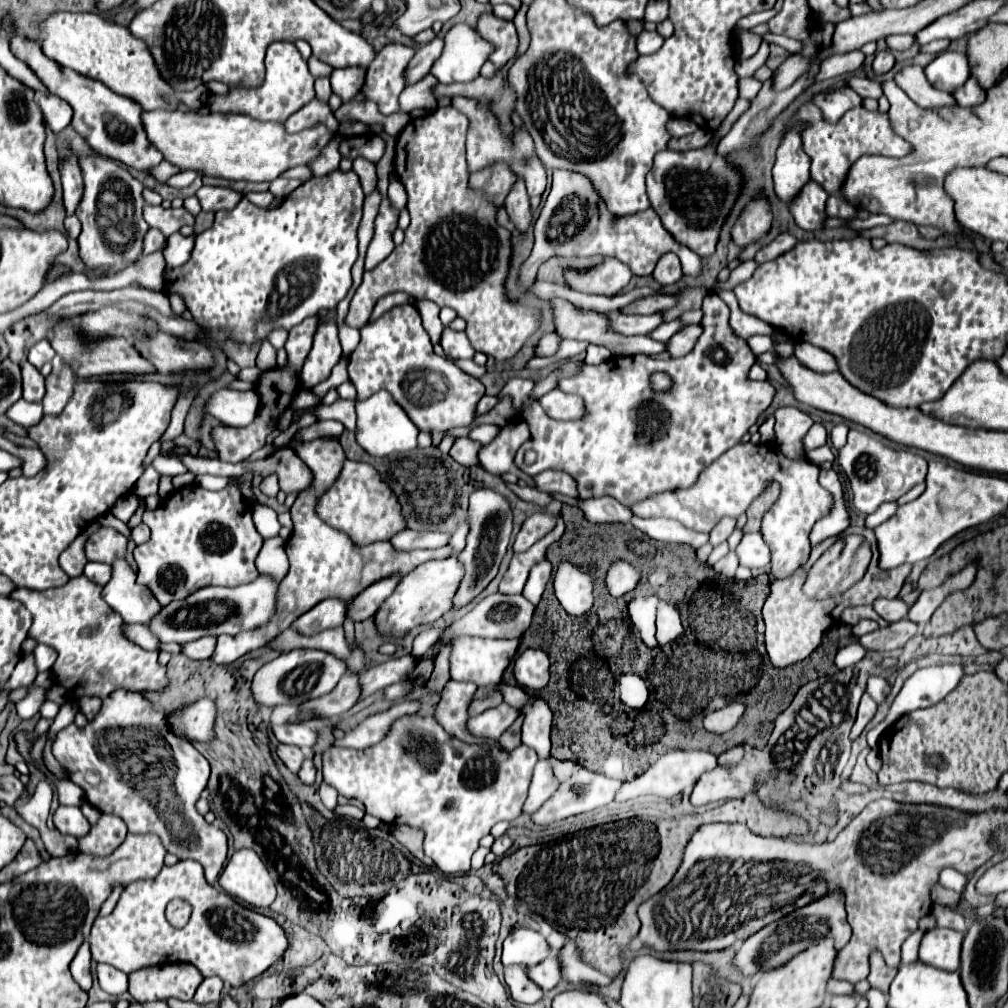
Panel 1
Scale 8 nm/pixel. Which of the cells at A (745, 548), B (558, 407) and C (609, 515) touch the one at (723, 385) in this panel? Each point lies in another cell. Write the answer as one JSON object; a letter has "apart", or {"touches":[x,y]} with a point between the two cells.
{"A":"apart","B":{"touches":[561,420]},"C":{"touches":[609,496]}}

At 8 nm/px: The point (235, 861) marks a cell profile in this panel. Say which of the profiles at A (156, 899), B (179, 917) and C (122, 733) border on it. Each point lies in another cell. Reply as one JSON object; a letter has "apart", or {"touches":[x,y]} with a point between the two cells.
{"A":{"touches":[226,892]},"B":"apart","C":{"touches":[223,865]}}

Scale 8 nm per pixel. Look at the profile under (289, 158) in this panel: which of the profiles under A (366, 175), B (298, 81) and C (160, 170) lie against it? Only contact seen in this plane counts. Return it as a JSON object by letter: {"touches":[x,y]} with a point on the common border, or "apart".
{"A":"apart","B":{"touches":[248,115]},"C":{"touches":[172,164]}}

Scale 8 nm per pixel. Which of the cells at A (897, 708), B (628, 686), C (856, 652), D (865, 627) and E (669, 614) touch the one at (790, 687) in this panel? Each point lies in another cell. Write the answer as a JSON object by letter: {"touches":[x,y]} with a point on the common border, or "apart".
{"A":"apart","B":{"touches":[645,684]},"C":{"touches":[838,650]},"D":{"touches":[852,634]},"E":{"touches":[682,625]}}

